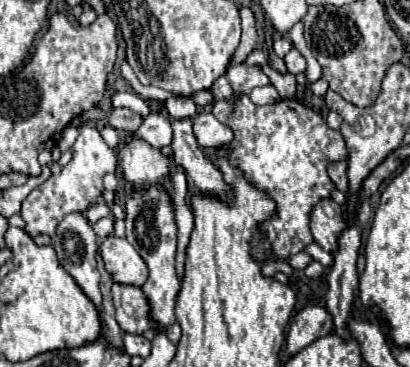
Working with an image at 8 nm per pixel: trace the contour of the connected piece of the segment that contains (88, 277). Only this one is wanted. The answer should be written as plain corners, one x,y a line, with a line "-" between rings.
67,214
67,218
63,218
63,222
57,226
57,234
55,234
51,246
55,248
57,258
63,264
63,268
73,276
77,286
95,304
99,314
103,314
103,298
99,292
99,270
97,270
97,262
95,262
97,240
95,240
95,232
89,226
87,218
83,214

